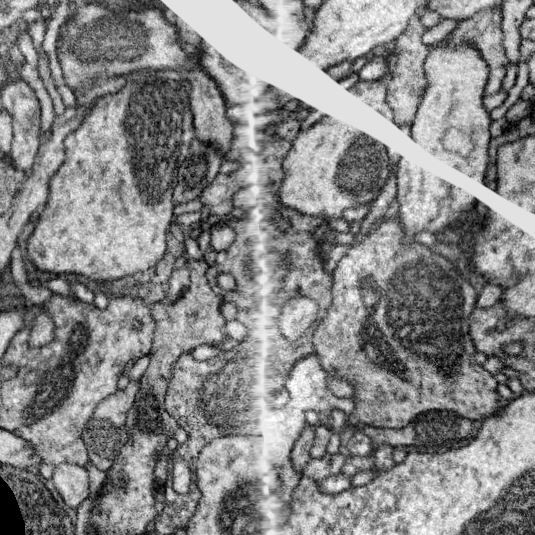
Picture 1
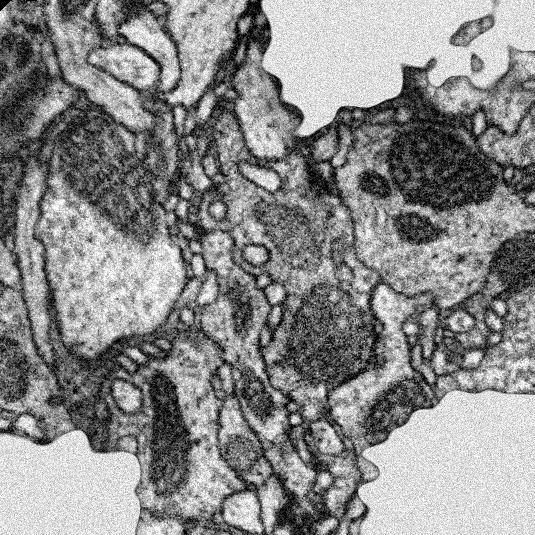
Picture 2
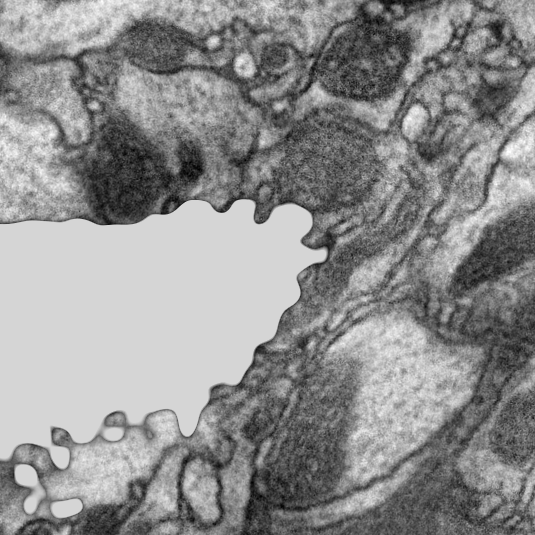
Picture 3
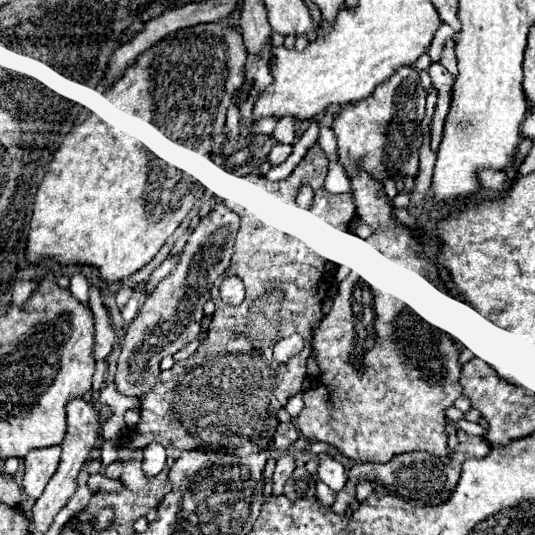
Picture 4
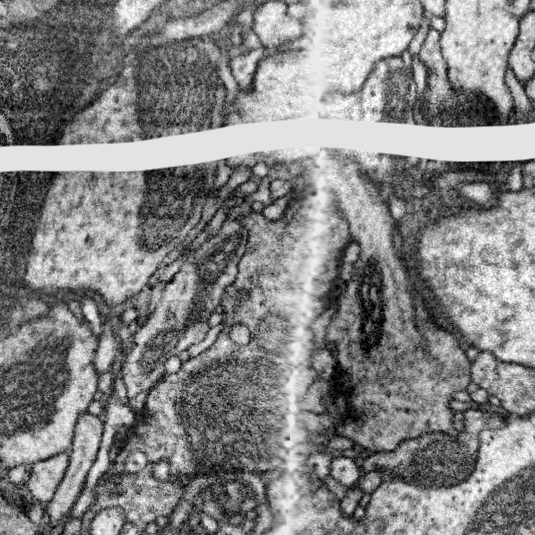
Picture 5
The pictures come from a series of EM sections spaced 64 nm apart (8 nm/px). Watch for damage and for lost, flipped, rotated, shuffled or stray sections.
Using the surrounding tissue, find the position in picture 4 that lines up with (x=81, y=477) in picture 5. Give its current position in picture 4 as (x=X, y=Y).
(x=73, y=475)

